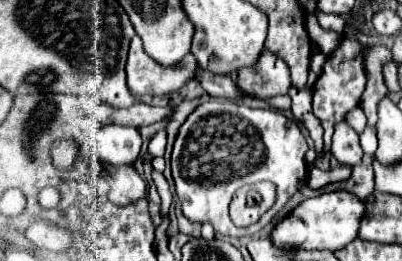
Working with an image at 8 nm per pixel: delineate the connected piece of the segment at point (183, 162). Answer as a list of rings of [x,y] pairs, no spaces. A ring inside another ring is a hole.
[[[202,102],[182,124],[172,150],[172,178],[182,212],[190,222],[212,224],[224,236],[250,236],[262,230],[306,182],[304,154],[306,138],[296,120],[268,108],[248,108],[242,104]],[[270,180],[276,184],[278,200],[256,224],[236,228],[228,216],[232,194],[246,184]]]

